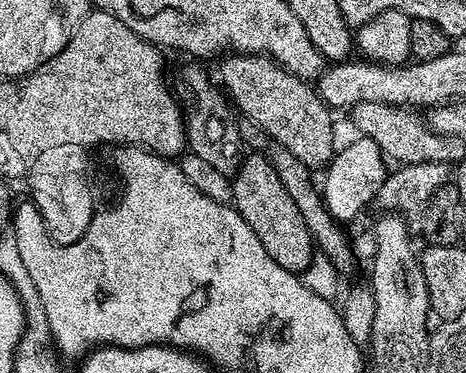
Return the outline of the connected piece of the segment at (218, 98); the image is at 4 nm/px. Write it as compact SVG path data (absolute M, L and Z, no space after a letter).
M190 66L184 72L184 80L192 90L192 102L185 103L185 141L189 151L220 174L233 175L240 168L244 157L244 143L240 137L239 123L232 116L233 109L219 87L210 82L207 74L198 66Z

